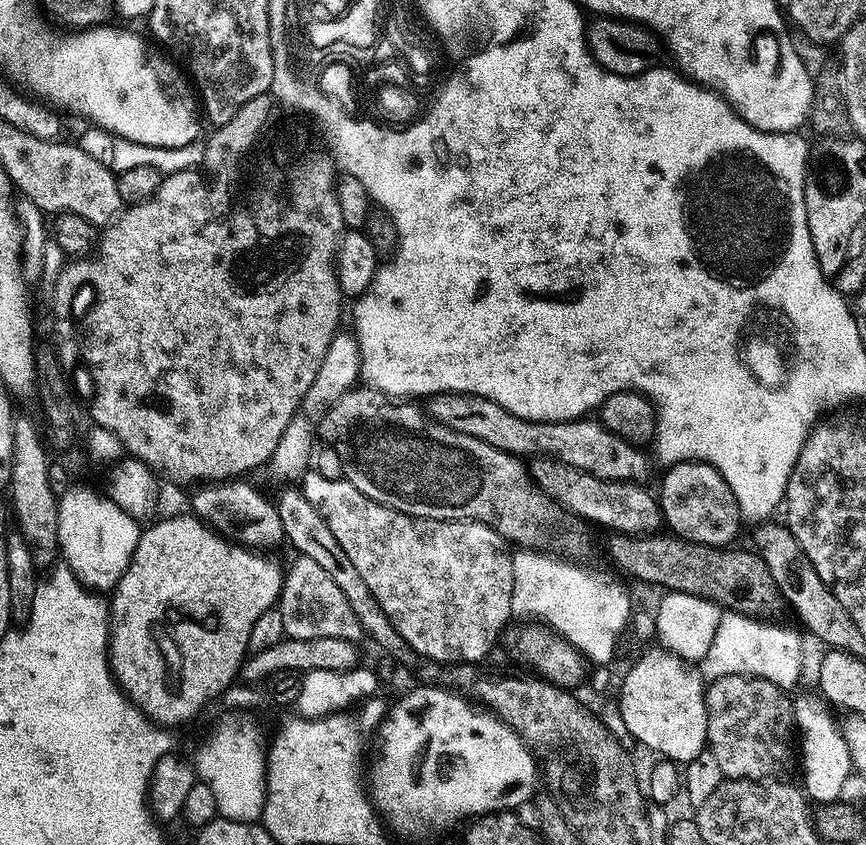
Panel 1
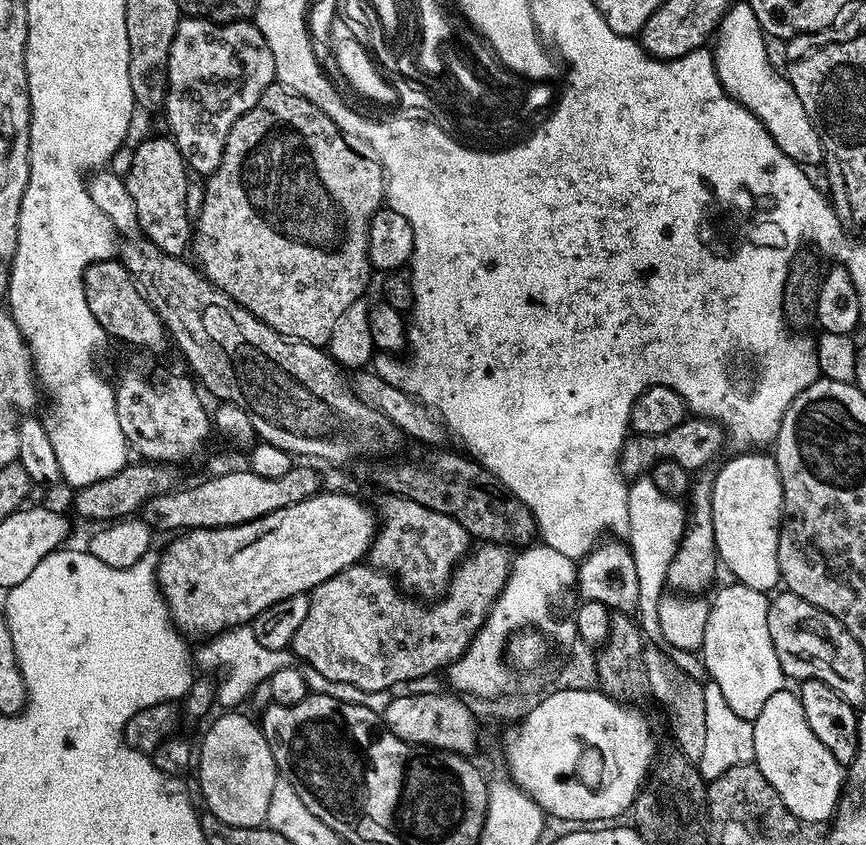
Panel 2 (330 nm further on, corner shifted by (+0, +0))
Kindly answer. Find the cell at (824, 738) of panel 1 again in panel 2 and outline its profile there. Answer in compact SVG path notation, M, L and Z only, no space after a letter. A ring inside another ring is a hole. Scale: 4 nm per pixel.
M788 688L775 693L753 720L752 729L754 763L774 786L786 808L802 824L827 823L839 805L844 770L830 750L815 737L799 695Z

